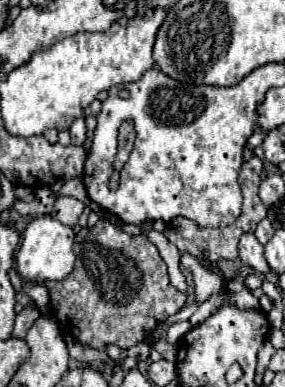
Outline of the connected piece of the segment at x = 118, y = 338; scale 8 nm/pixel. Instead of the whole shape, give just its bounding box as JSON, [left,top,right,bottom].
[38,219,187,351]

